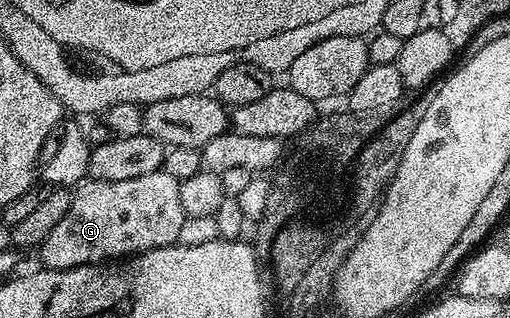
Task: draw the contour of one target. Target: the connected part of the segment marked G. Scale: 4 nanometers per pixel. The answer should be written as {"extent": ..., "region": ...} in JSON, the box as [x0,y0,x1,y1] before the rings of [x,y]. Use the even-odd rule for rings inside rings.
{"extent":[39,172,186,270],"region":[[[158,172],[122,182],[86,180],[76,187],[67,216],[39,247],[40,265],[47,270],[96,266],[110,260],[125,260],[155,248],[172,246],[183,228],[186,212],[179,198],[180,181]]]}

